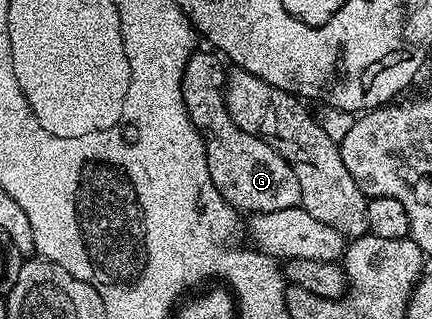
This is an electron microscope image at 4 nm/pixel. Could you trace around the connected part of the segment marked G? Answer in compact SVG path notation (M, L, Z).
M193 50L186 61L182 95L192 124L204 136L210 177L218 193L233 209L240 210L241 207L247 213L281 211L300 206L300 178L296 176L296 167L271 143L234 125L224 106L224 92L221 90L226 78L225 64L215 50L200 50Z

